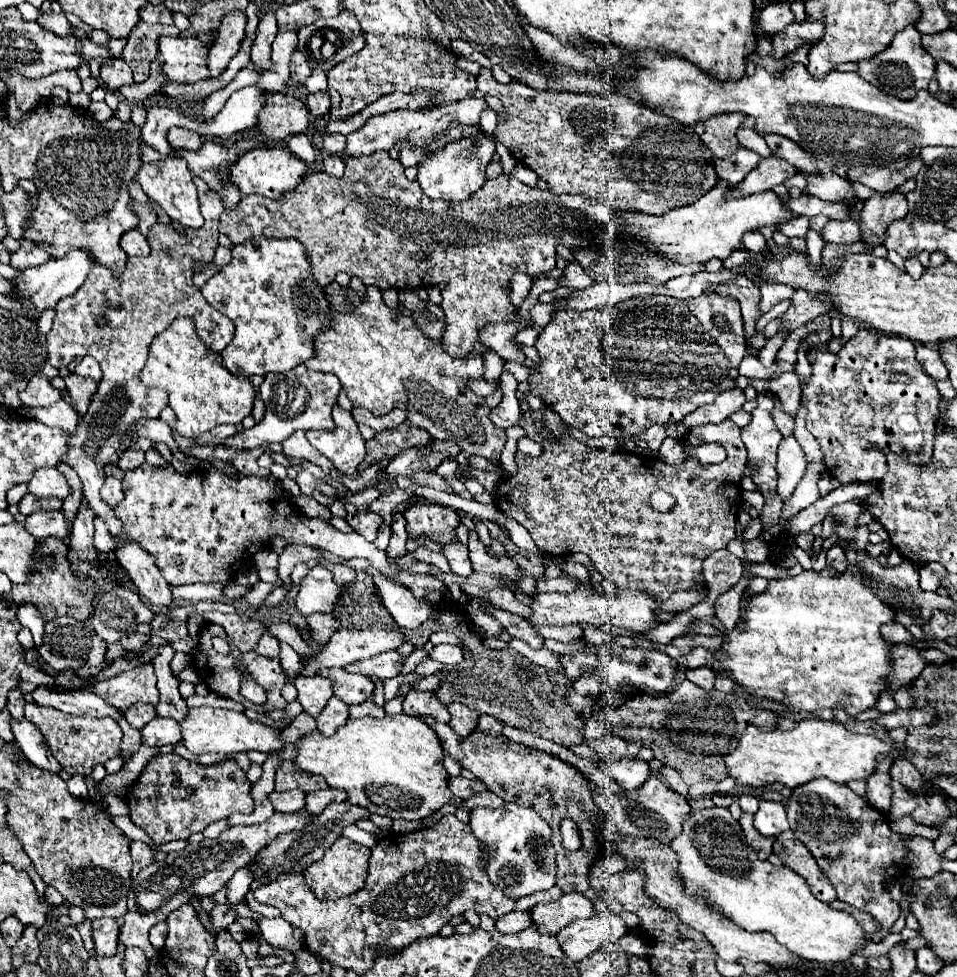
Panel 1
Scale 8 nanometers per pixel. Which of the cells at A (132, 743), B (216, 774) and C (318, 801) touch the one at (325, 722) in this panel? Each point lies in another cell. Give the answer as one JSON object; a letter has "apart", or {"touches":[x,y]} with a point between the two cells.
{"A":"apart","B":"apart","C":"apart"}

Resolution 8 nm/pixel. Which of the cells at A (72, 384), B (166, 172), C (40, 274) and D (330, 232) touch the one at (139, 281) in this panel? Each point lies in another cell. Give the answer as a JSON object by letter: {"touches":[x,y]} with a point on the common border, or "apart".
{"A":{"touches":[91,400]},"B":{"touches":[200,209]},"C":{"touches":[78,287]},"D":{"touches":[218,221]}}

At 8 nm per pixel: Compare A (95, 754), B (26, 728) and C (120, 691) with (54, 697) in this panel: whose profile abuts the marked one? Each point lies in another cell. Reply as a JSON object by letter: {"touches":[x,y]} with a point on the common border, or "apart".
{"A":{"touches":[74,715]},"B":"apart","C":{"touches":[105,701]}}

